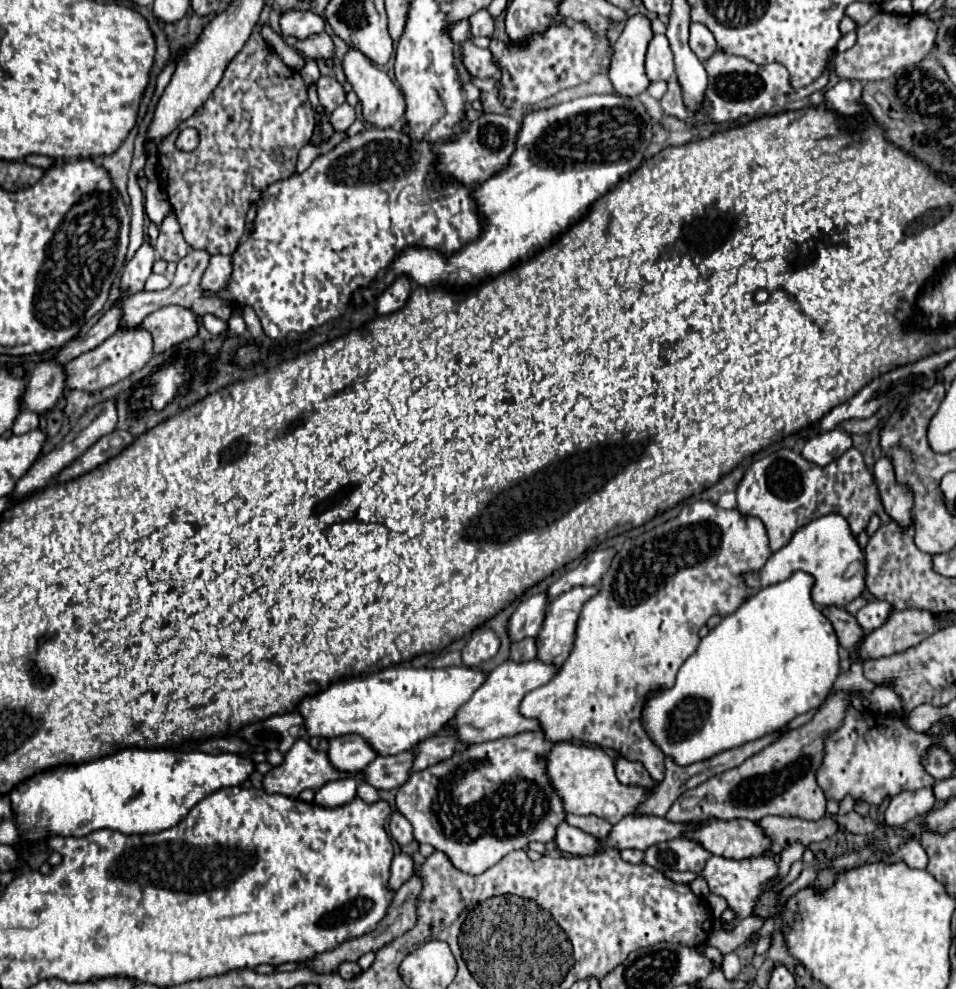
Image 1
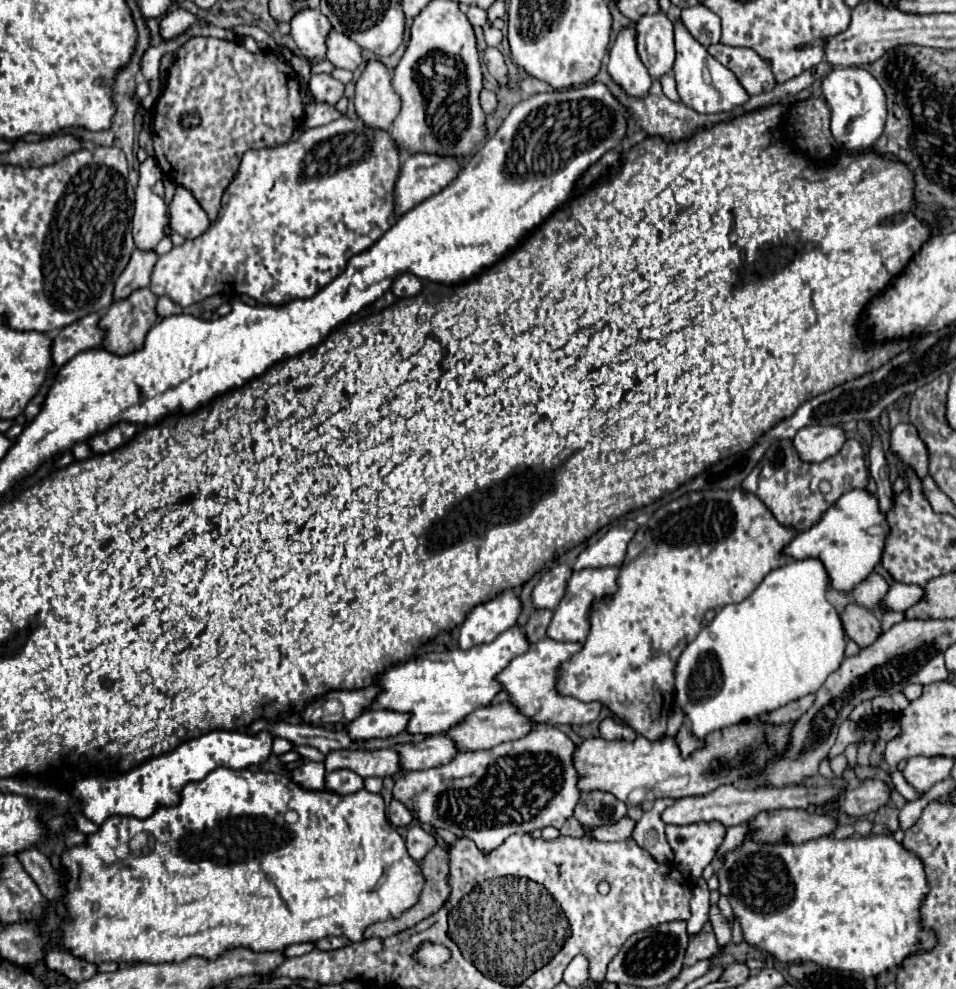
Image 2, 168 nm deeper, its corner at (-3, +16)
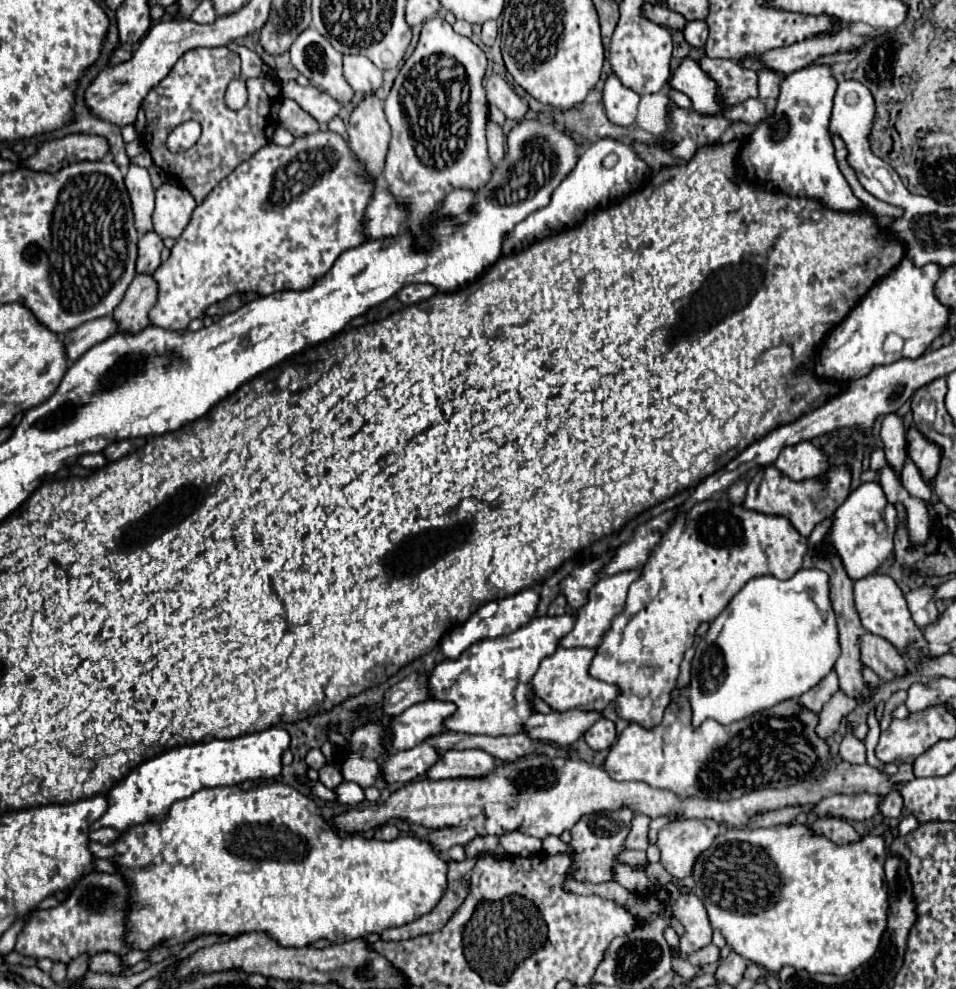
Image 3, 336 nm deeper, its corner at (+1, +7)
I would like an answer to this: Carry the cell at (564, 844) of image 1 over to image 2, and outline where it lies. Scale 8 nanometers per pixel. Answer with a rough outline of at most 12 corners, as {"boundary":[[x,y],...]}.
{"boundary":[[623,818],[613,826],[591,828],[595,840],[615,842],[633,834],[635,820]]}

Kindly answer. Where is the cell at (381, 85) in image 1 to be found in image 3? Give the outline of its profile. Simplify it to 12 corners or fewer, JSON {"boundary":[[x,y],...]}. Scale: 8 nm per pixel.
{"boundary":[[371,93],[349,117],[349,147],[377,177],[391,127]]}

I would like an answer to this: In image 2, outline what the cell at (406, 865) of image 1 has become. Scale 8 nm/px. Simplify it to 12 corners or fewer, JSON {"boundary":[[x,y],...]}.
{"boundary":[[421,826],[409,828],[409,854],[417,862],[437,844]]}

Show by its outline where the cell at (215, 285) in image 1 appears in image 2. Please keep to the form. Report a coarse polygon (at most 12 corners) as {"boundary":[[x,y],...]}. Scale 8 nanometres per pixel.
{"boundary":[[177,186],[169,226],[189,240],[209,226],[193,192]]}

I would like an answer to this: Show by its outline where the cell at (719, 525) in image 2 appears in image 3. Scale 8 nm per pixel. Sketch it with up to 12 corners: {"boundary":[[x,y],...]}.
{"boundary":[[711,497],[669,523],[595,649],[653,729],[695,629],[791,577],[789,519]]}

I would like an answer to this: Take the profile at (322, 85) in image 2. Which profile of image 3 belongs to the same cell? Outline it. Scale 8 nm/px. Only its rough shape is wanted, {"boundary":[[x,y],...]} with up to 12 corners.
{"boundary":[[295,79],[281,87],[319,123],[329,123],[341,109],[327,93]]}

